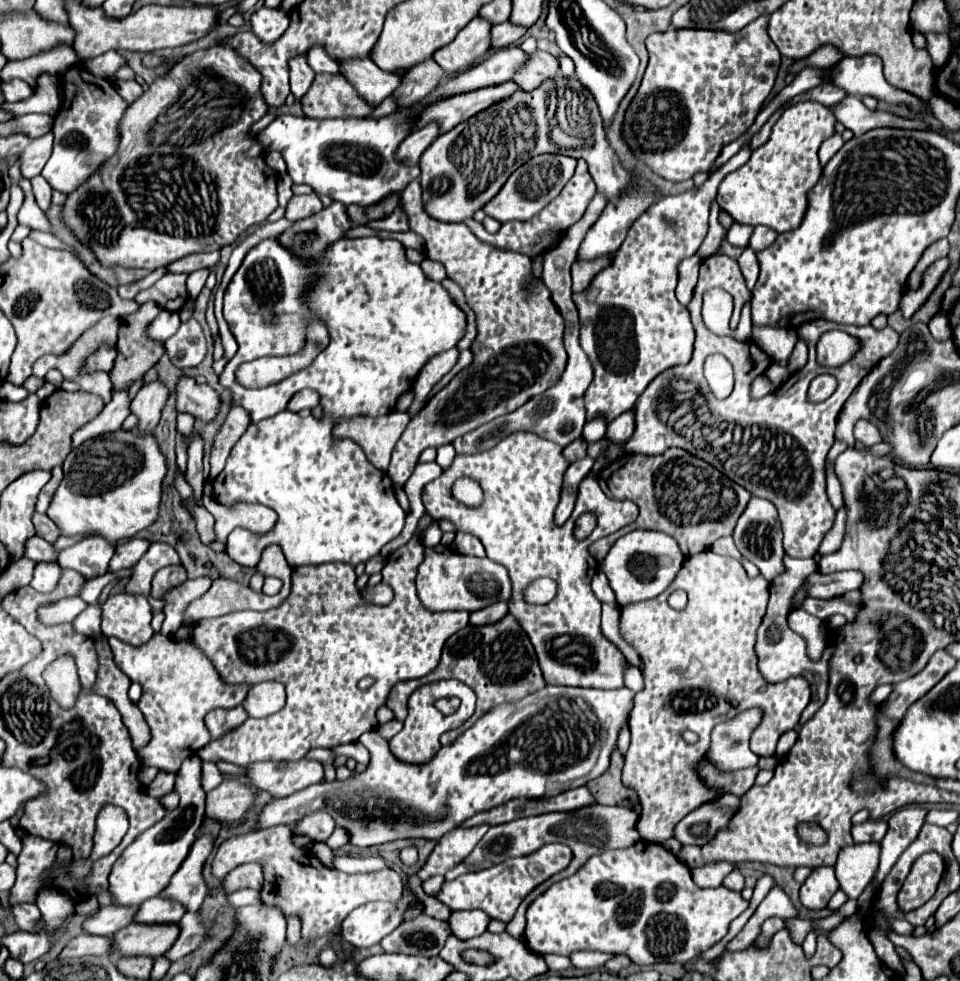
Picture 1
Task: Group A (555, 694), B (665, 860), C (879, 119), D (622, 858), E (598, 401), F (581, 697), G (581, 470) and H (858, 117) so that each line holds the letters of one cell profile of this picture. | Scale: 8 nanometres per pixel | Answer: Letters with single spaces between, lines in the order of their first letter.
A F
B D
C H
E
G

